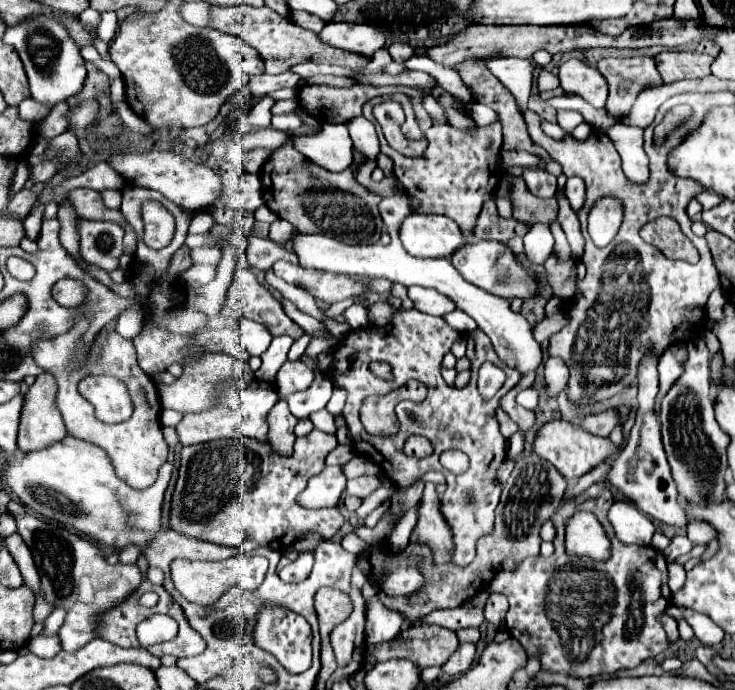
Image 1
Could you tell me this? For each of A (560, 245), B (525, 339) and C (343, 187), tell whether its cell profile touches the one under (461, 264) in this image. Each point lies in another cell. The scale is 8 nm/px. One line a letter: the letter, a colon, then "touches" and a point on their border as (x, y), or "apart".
A: apart
B: touches (474, 283)
C: apart

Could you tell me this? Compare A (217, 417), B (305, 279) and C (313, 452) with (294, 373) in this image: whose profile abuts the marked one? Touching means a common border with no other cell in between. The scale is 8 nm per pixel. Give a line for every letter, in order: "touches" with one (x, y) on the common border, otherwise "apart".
A: touches (275, 390)
B: apart
C: apart

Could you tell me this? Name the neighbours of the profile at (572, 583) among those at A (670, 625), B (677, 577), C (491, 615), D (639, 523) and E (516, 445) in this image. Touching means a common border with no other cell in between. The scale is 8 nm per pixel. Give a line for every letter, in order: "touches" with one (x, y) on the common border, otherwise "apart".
A: touches (663, 627)
B: touches (667, 579)
C: touches (508, 604)
D: touches (616, 536)
E: apart

